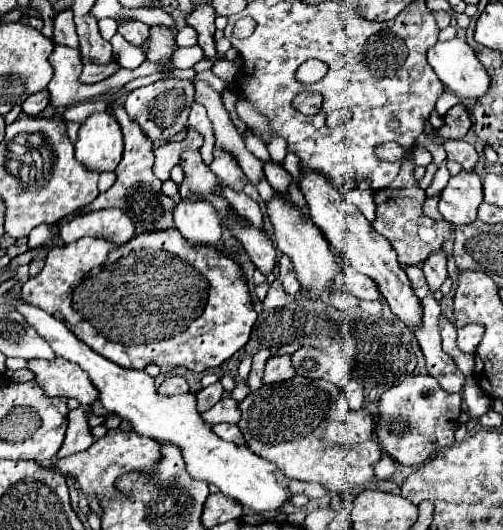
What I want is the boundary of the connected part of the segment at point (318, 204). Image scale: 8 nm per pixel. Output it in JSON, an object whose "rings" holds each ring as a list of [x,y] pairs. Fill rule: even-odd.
{"rings":[[[300,171],[300,173],[302,173],[300,189],[308,201],[310,219],[316,223],[316,227],[320,227],[320,231],[324,233],[328,243],[334,245],[338,251],[342,251],[350,259],[350,263],[356,271],[360,271],[376,281],[382,297],[388,301],[390,311],[400,321],[404,321],[410,329],[422,327],[422,303],[410,289],[410,281],[408,281],[404,269],[400,267],[390,243],[370,227],[366,217],[352,217],[356,207],[352,203],[348,203],[346,199],[342,199],[342,195],[332,187],[332,183],[328,179],[324,179],[322,175],[316,175],[314,171],[306,171],[306,173]]]}

